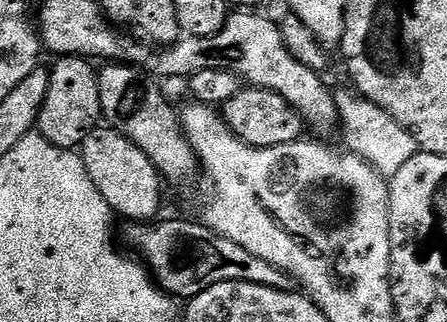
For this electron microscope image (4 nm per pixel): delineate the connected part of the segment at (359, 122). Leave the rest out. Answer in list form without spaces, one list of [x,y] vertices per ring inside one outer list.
[[[336,89],[333,94],[342,132],[344,131],[346,135],[344,143],[347,150],[364,158],[383,177],[387,179],[394,177],[395,173],[419,152],[420,148],[415,137],[396,122],[384,108],[350,89],[349,91]]]

